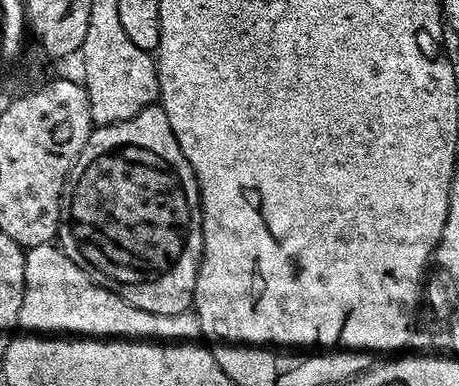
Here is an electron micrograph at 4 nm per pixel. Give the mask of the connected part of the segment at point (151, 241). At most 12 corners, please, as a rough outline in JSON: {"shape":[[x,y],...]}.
{"shape":[[159,105],[94,126],[59,246],[123,301],[193,306],[201,191]]}

